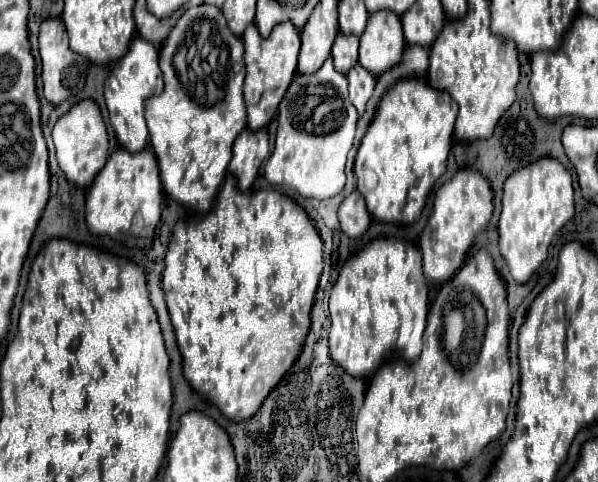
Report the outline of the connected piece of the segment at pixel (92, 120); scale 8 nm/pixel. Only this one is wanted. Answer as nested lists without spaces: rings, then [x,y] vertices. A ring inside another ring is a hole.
[[[90,99],[76,103],[66,115],[62,115],[56,121],[52,129],[52,139],[56,147],[58,165],[64,171],[66,179],[78,187],[88,187],[92,179],[96,177],[96,173],[104,167],[106,157],[108,157],[108,131],[102,121],[100,107]],[[88,165],[90,165],[90,171],[86,169]]]

